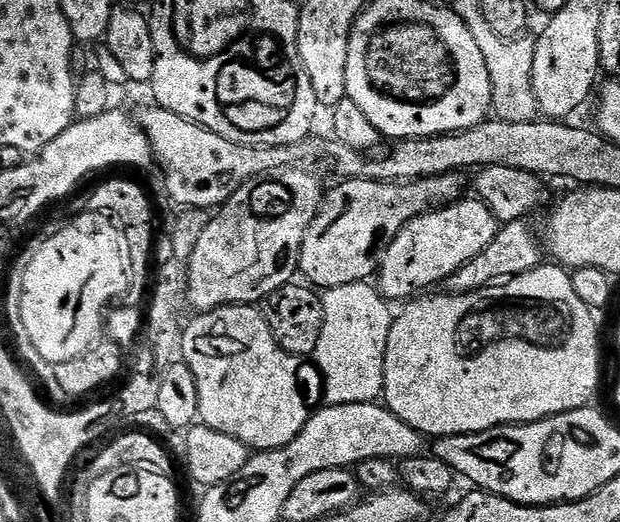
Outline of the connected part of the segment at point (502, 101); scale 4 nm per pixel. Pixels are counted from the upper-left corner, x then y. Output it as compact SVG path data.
M469 21L467 27L473 25L471 33L477 33L475 44L483 51L483 63L487 63L487 75L491 75L491 91L493 92L492 116L507 123L523 123L536 121L539 117L535 91L531 83L533 64L535 63L536 40L532 36L522 35L516 39L499 35L499 31L491 31L491 23Z

